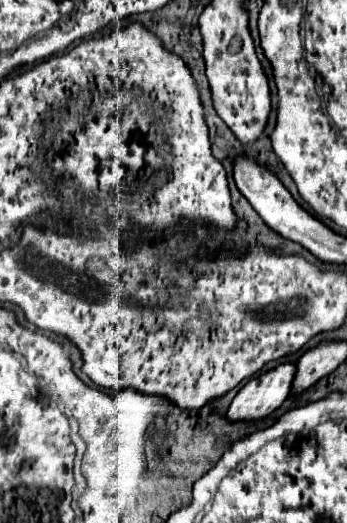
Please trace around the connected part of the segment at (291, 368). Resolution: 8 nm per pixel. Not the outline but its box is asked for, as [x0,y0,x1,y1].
[230,362,296,420]

